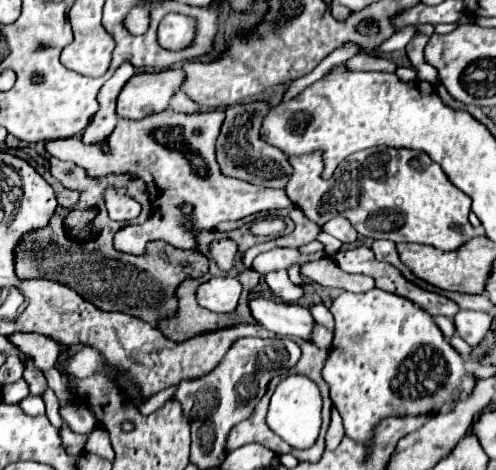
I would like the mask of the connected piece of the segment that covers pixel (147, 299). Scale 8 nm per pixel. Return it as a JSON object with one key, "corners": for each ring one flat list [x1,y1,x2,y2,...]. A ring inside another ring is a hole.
{"corners":[[50,159,50,173,68,189,80,191,80,199,72,209,92,209,96,207,98,213,94,221,88,225,92,237,74,237,70,229,64,225,66,215,70,209,58,207,56,215,52,217,50,225,30,233,24,237,24,241,16,249,16,275,20,279,32,279,32,277,48,277,54,281,60,281,72,289,76,289,84,299,92,301,100,309,108,311,120,311,134,315,142,321,148,321,150,325,158,325,160,319,174,317,178,311,178,297,176,289,186,279,198,279,208,273,208,257,194,249,178,249,164,241,150,241,146,245,146,255,132,257,128,253,116,253,112,239,118,229,124,227,124,223,112,221,108,217,106,205,104,205,104,191,108,187,122,187,126,189,126,195,136,199,142,205,140,215,134,221,146,221,152,211,148,205,148,193,144,193,144,183,140,179,130,177,104,177,104,181,92,181,86,177,84,169,78,165]]}

